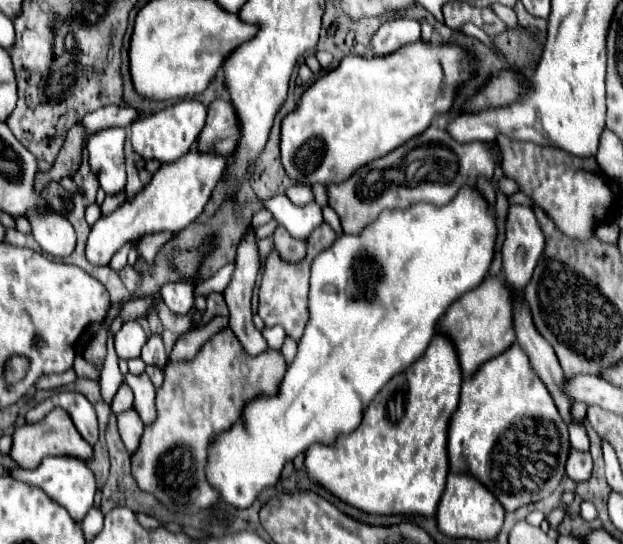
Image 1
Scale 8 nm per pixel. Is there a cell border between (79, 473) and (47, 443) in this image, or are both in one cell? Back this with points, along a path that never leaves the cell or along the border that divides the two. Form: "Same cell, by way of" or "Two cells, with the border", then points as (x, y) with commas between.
Two cells, with the border (20, 467), (26, 470), (35, 470), (44, 458), (52, 456), (79, 458), (80, 460), (89, 463)

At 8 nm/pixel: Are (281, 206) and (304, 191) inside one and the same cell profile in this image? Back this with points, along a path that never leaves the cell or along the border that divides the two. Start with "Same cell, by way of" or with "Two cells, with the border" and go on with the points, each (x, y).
Two cells, with the border (283, 194), (284, 196), (287, 196), (288, 200), (291, 200), (292, 204), (295, 204), (296, 206), (305, 206), (306, 204), (311, 204), (314, 201)

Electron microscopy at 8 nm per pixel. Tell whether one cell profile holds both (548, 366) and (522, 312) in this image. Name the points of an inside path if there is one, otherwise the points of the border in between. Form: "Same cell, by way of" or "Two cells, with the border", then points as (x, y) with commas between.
Same cell, by way of (534, 339)

